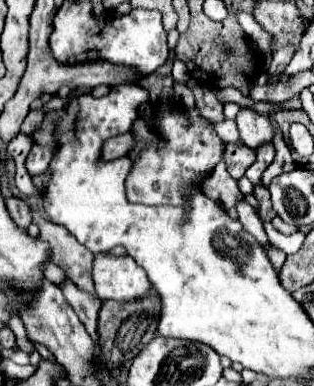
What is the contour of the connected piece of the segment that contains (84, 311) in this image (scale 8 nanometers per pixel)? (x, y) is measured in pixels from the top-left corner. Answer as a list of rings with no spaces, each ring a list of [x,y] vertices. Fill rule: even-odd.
[[[69,279],[63,283],[61,291],[63,291],[65,299],[69,301],[69,305],[75,309],[81,323],[85,325],[87,333],[97,341],[99,339],[99,335],[97,335],[97,315],[99,315],[99,309],[101,309],[101,301],[97,301],[87,291],[73,287],[73,283],[69,283]]]

